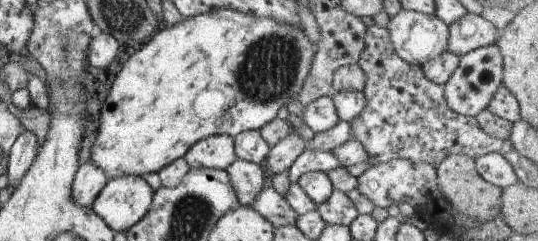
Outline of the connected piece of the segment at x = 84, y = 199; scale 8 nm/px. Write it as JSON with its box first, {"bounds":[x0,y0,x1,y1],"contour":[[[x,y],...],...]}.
{"bounds":[72,162,107,209],"contour":[[[91,162],[80,165],[72,183],[72,196],[75,204],[90,209],[107,181],[105,172]]]}

